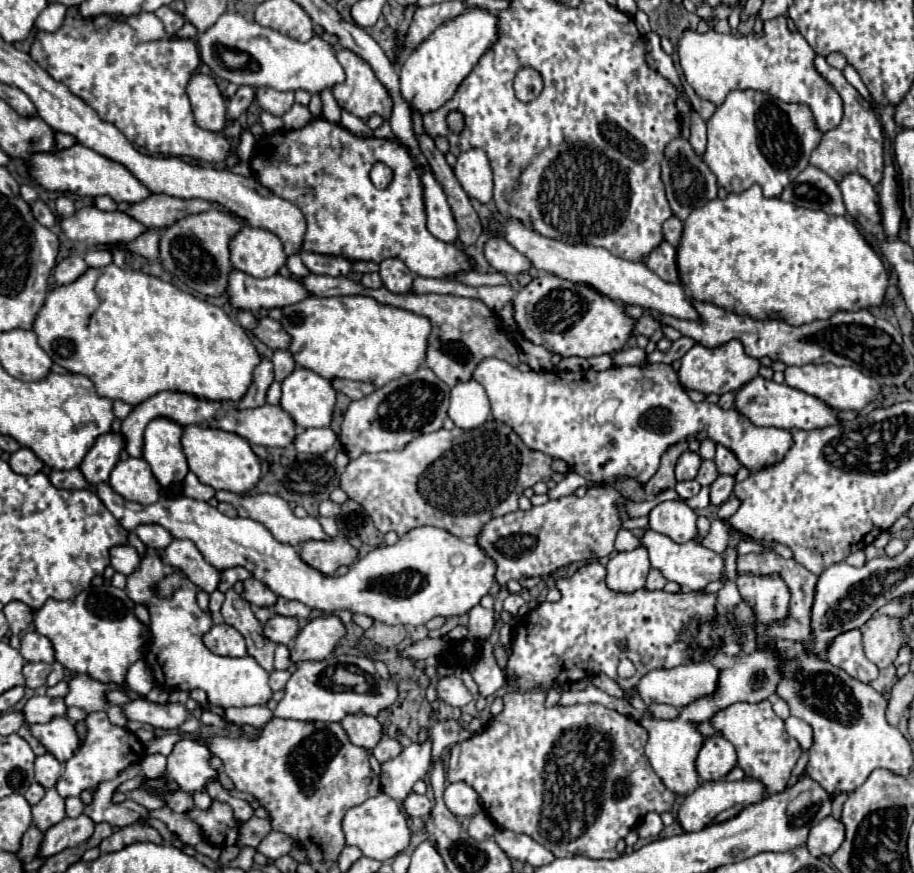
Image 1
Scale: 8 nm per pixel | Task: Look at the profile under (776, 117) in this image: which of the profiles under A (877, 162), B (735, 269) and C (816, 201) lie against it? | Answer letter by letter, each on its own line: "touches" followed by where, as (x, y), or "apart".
A: touches (814, 149)
B: touches (760, 189)
C: touches (793, 179)

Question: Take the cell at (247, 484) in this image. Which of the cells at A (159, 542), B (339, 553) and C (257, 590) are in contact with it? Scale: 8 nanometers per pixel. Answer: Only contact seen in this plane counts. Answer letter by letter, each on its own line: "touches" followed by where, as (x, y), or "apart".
A: apart
B: apart
C: apart

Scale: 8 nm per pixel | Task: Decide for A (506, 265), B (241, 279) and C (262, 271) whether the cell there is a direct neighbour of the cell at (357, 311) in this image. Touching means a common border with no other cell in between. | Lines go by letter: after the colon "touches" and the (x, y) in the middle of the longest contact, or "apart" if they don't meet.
A: apart
B: touches (296, 302)
C: apart

